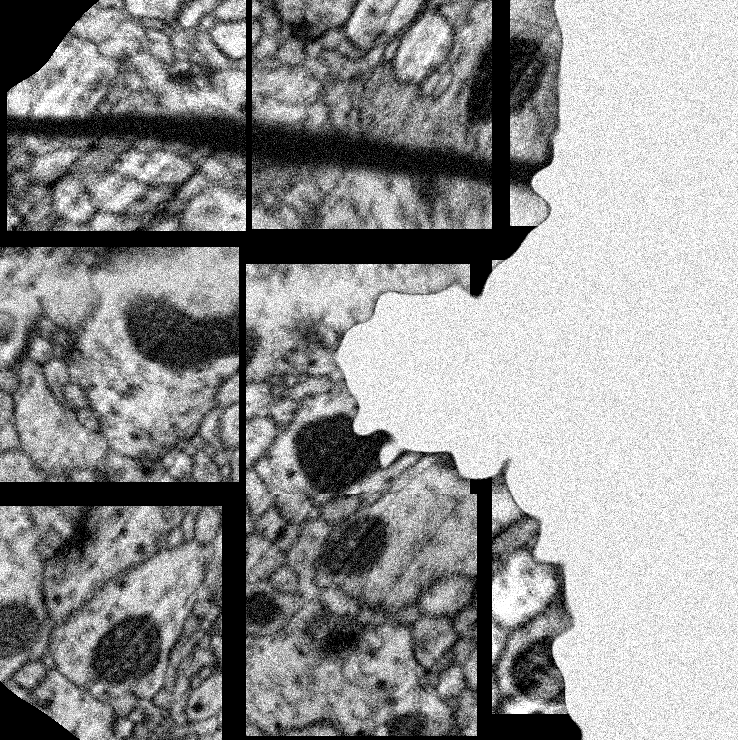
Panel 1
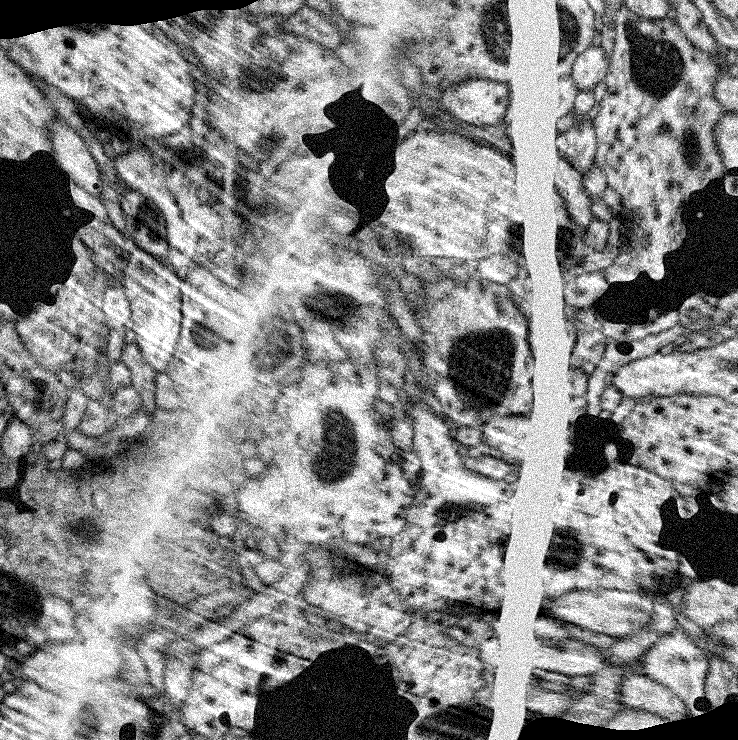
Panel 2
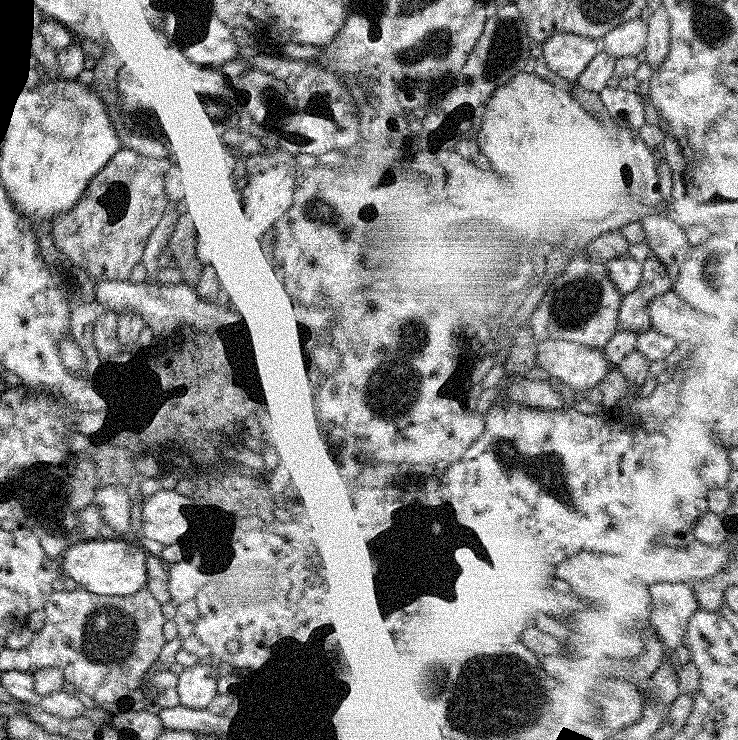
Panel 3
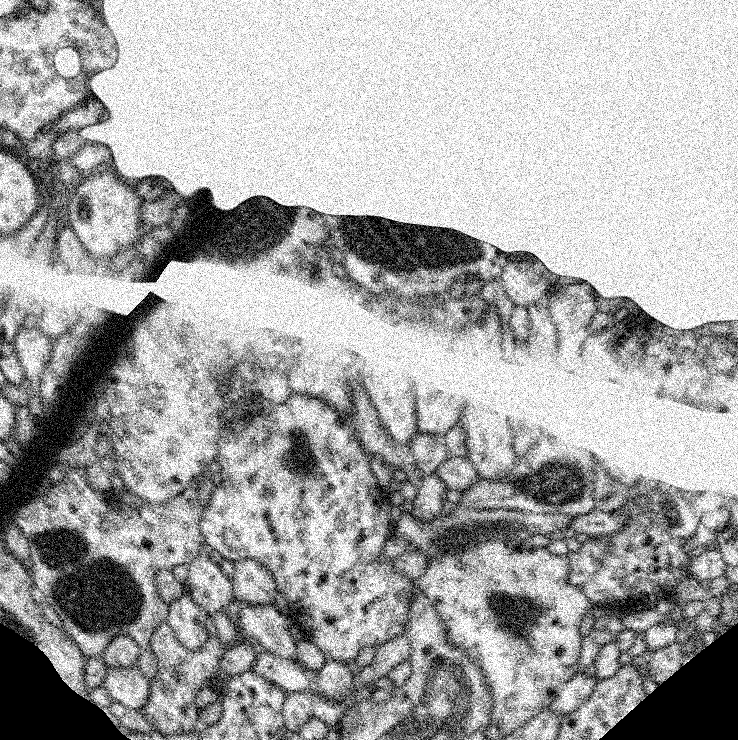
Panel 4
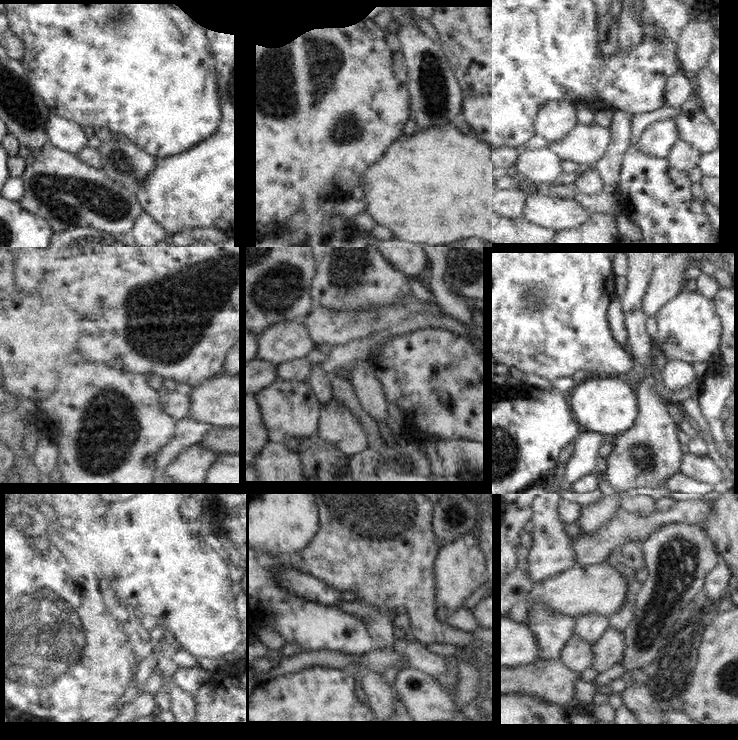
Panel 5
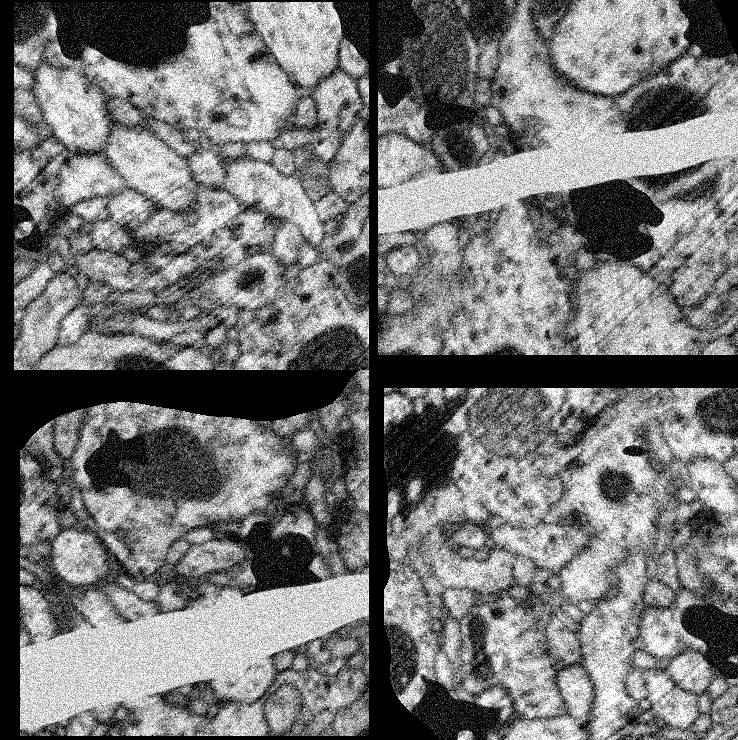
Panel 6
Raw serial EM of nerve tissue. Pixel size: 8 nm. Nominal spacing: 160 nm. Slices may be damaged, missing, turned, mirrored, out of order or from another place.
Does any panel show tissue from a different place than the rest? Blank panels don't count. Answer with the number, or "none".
none

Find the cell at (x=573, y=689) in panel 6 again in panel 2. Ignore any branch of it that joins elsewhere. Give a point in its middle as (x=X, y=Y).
(x=645, y=694)

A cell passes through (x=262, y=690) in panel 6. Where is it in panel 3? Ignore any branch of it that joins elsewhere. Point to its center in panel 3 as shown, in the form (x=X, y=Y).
(x=170, y=518)

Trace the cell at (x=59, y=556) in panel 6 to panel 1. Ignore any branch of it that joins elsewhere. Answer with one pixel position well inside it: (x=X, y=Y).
(x=381, y=10)

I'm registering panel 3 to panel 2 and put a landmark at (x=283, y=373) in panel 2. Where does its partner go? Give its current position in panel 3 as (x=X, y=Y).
(x=386, y=283)

